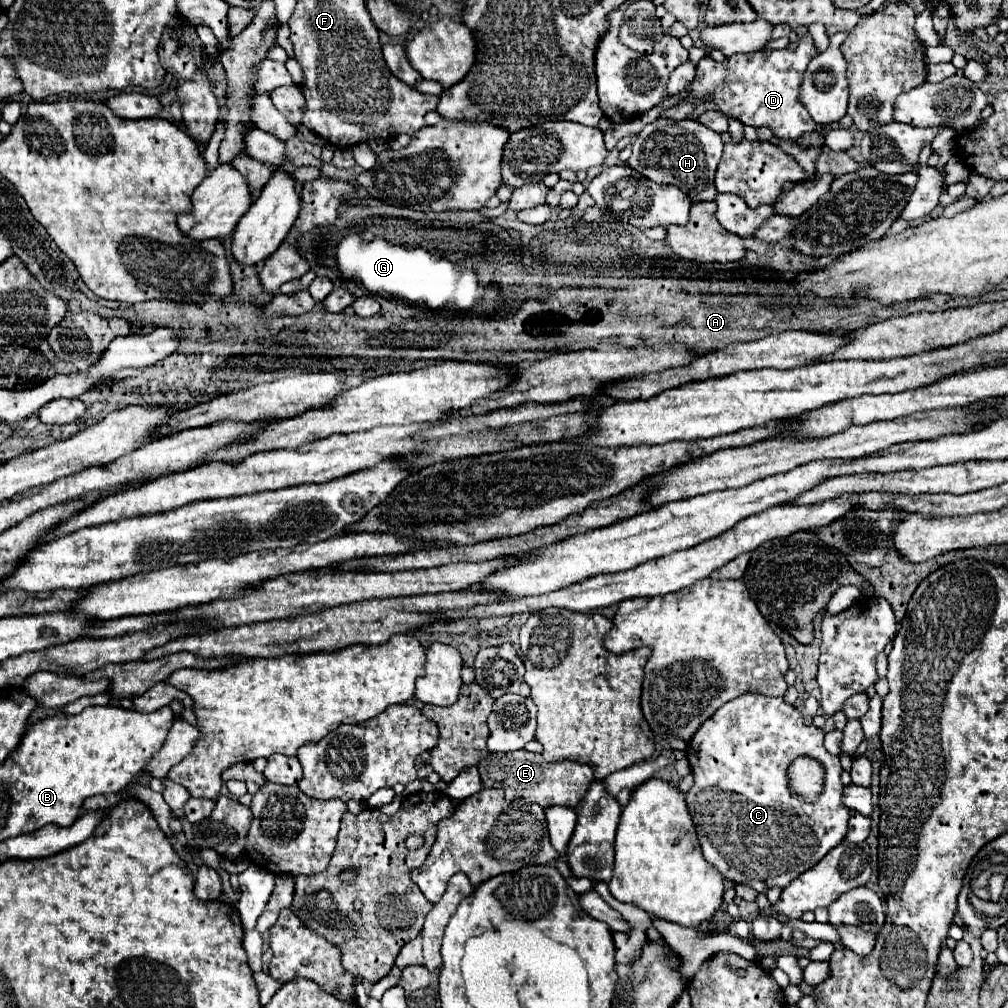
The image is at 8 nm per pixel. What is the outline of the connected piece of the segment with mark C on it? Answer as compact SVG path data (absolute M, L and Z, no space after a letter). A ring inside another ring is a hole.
M750 691L722 705L688 741L686 755L694 785L686 793L686 807L698 833L704 859L714 865L724 879L734 885L748 885L758 893L766 893L770 887L784 889L798 875L814 867L832 847L844 841L850 817L850 809L842 803L844 785L840 775L844 769L840 757L826 753L822 741L824 731L814 725L804 725L804 717L794 705L788 705L782 697ZM798 755L816 757L826 767L826 793L814 803L800 801L788 789L784 769Z

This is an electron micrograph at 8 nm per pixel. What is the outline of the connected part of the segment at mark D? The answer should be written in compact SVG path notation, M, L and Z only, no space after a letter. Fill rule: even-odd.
M810 35L802 37L798 43L790 43L780 51L758 51L750 55L732 55L726 63L716 63L712 57L704 57L696 65L696 79L692 83L694 97L712 97L718 109L740 119L744 125L770 127L774 135L784 141L794 141L802 133L816 131L816 123L810 121L806 109L798 101L798 85L806 65L818 51ZM740 83L740 87L738 87Z

